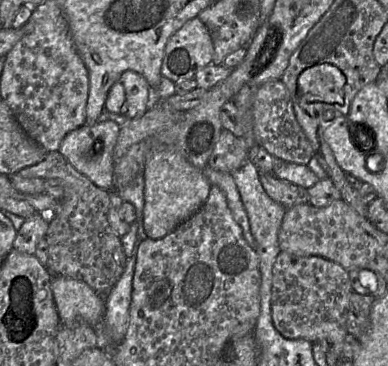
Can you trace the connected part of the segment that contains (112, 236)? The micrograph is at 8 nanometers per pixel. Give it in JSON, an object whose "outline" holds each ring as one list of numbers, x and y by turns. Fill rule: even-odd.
{"outline":[[48,152,39,163,25,167,17,172,27,178,57,178,62,182,64,194,57,208,50,213,50,223,44,239,48,244,47,268,53,275,68,276,88,284,99,294,107,294,122,276,127,257,122,247,121,238,117,236,108,221,110,206,109,192,96,186,89,178,79,173,59,152]]}

